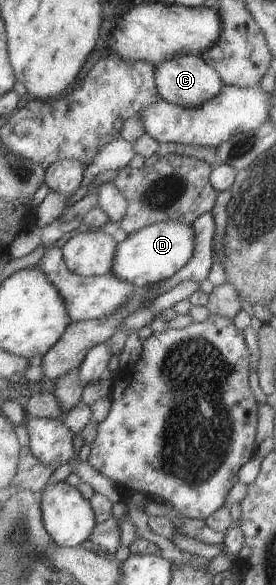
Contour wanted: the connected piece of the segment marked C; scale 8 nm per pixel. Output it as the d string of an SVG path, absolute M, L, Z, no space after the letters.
M179 55L176 58L163 60L155 67L156 93L160 99L170 104L176 104L180 108L194 108L194 106L208 102L209 98L214 98L216 94L220 94L220 88L223 85L220 76L199 56Z

